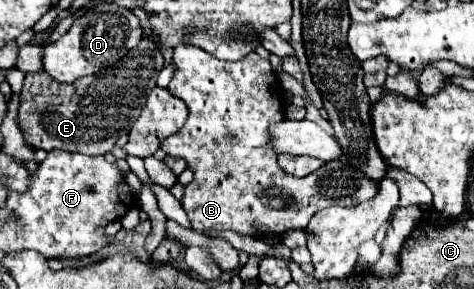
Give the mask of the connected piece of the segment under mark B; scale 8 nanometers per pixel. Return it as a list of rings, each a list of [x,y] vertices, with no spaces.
[[[176,46],[174,48],[174,78],[168,84],[170,94],[184,100],[188,106],[186,124],[162,142],[166,156],[176,156],[186,160],[188,168],[194,172],[194,180],[184,188],[182,208],[186,210],[192,228],[198,232],[224,232],[234,230],[238,234],[256,236],[280,236],[286,230],[304,230],[310,218],[328,206],[354,206],[376,196],[378,186],[368,180],[362,172],[342,164],[342,160],[332,160],[330,170],[320,170],[320,174],[308,174],[296,178],[290,174],[280,174],[274,150],[268,138],[268,126],[284,120],[282,90],[278,78],[272,72],[268,60],[262,60],[256,52],[238,62],[224,62],[196,46]]]

